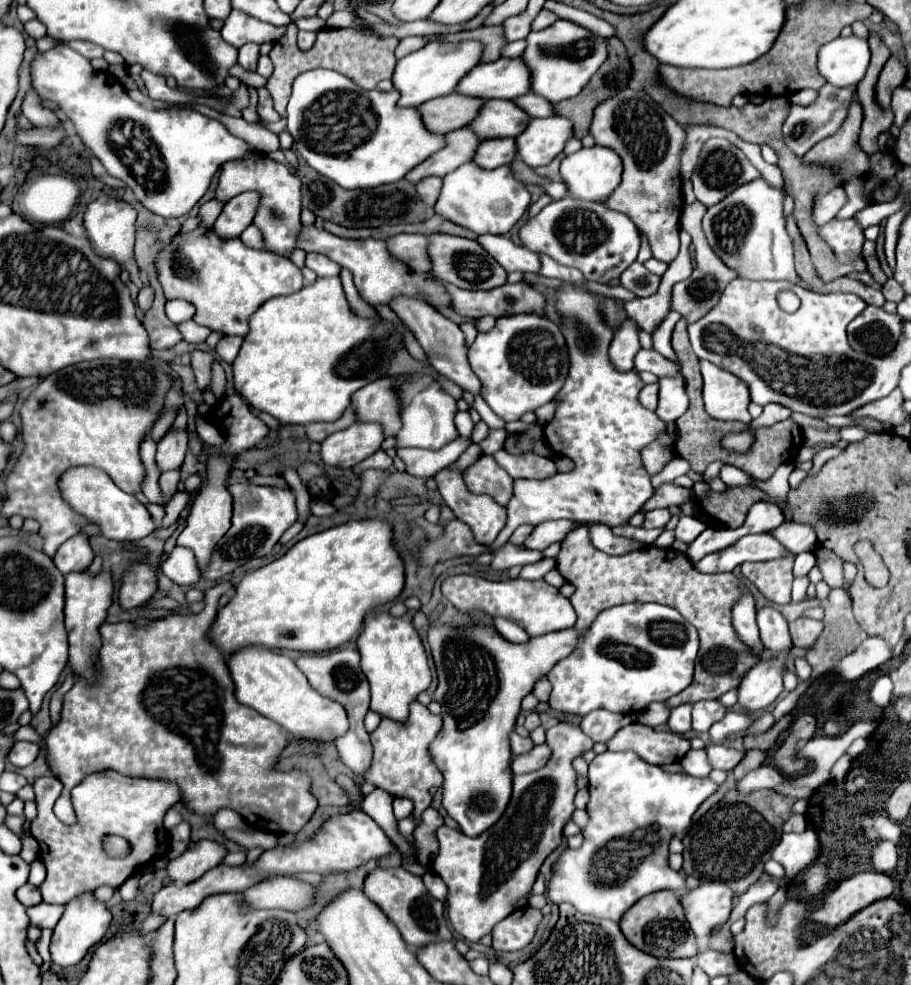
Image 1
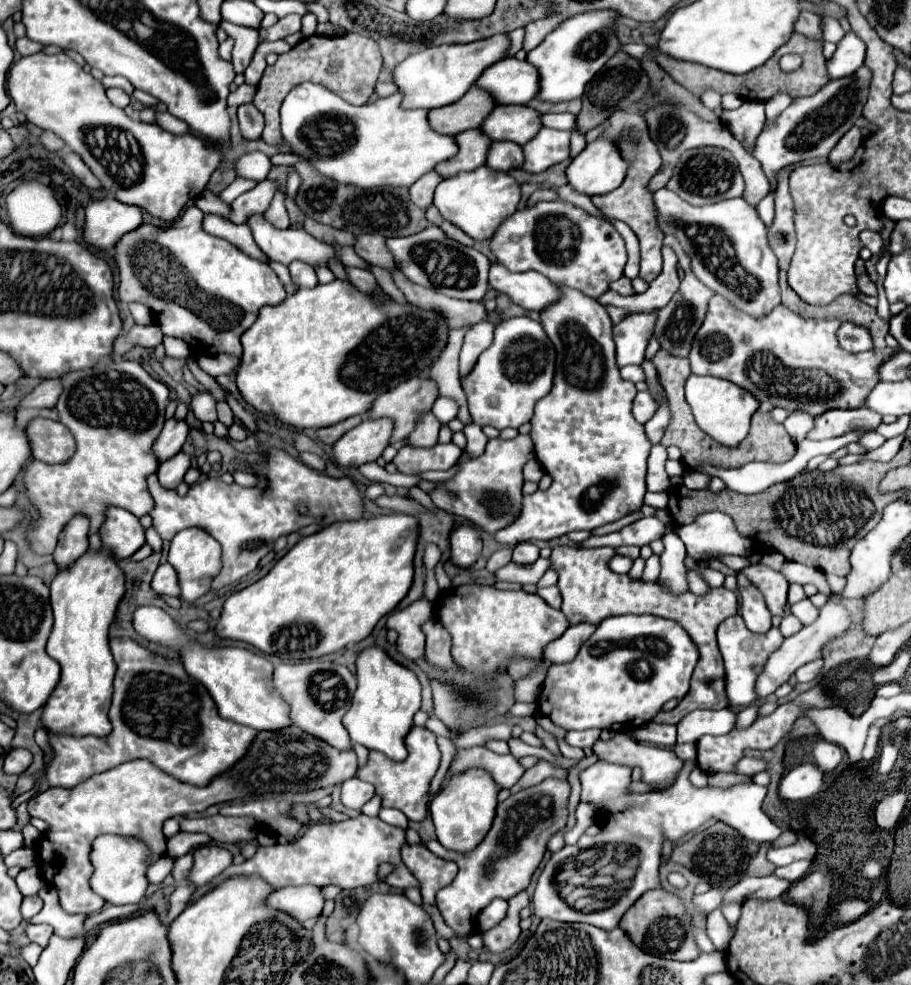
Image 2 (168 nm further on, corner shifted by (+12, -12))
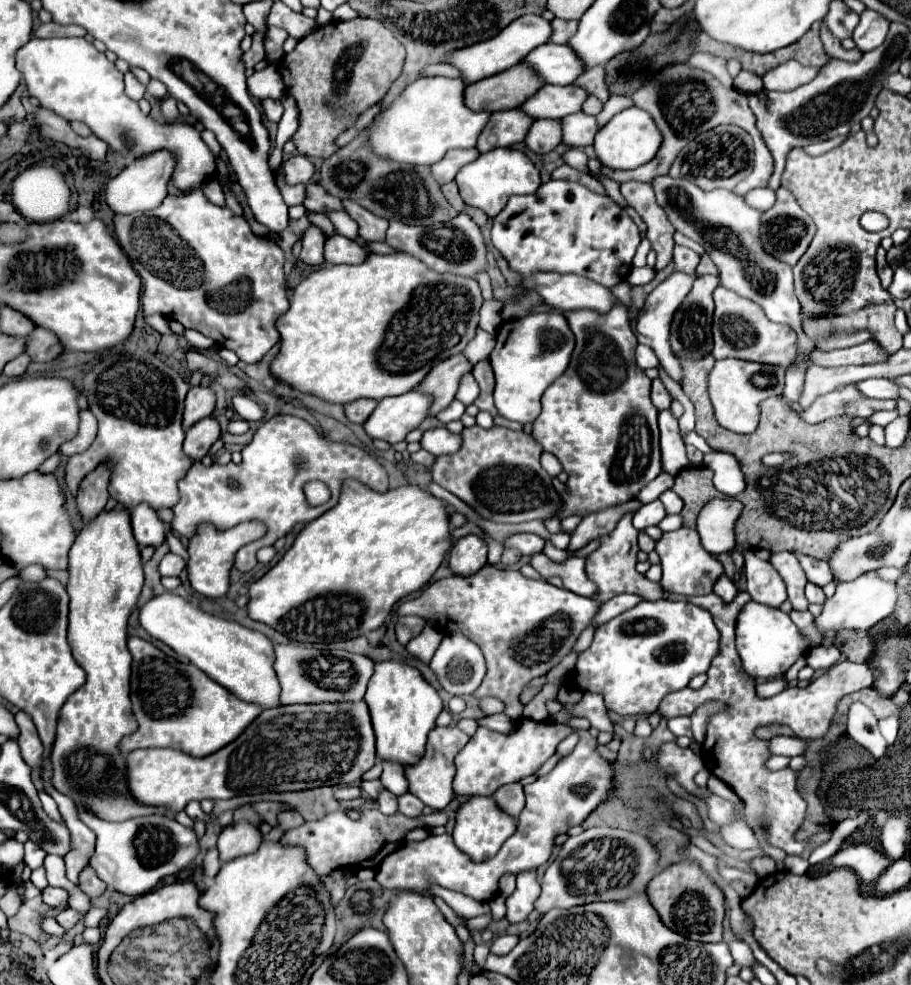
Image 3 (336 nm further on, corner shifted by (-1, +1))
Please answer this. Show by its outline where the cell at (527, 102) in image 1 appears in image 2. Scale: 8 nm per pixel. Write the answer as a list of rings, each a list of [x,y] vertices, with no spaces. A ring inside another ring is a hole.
[[[547,113],[547,115],[541,115],[541,123],[543,123],[543,127],[571,131],[575,127],[575,115],[571,115],[571,113],[563,113],[563,115]]]

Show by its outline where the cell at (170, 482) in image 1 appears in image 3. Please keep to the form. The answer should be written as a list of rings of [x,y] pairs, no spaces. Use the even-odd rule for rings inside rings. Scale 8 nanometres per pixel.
[[[208,416],[198,420],[194,426],[190,426],[186,430],[186,440],[184,440],[184,452],[194,458],[194,460],[202,460],[210,446],[220,438],[220,424],[216,418]]]

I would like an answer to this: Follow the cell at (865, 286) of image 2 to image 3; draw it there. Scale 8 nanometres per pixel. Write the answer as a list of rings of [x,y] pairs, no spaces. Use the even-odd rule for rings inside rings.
[[[880,246],[878,248],[878,258],[876,258],[876,262],[878,262],[878,276],[880,276],[880,282],[882,282],[882,286],[884,288],[888,288],[890,286],[890,282],[892,282],[892,268],[888,266],[888,262],[886,262],[886,250]]]

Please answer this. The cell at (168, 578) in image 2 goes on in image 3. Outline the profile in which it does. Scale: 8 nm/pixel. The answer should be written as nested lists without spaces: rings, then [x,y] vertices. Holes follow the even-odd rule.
[[[166,554],[160,562],[160,574],[162,576],[178,576],[184,568],[184,560],[178,554]]]

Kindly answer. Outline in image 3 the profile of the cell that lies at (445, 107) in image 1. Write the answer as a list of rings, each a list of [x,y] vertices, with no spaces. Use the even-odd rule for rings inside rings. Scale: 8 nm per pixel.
[[[520,62],[500,74],[466,86],[466,106],[488,112],[518,108],[542,86],[544,82],[538,74],[534,74],[526,62]]]

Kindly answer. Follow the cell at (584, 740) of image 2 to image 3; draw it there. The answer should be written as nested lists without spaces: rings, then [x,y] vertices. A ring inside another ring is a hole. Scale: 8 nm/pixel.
[[[570,734],[566,740],[562,740],[562,742],[558,744],[558,750],[556,750],[556,754],[558,754],[560,758],[568,756],[568,754],[574,750],[576,742],[578,742],[578,734]]]

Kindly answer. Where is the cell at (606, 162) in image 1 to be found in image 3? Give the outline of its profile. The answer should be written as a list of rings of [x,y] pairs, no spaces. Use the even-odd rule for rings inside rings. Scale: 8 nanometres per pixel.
[[[630,106],[622,112],[618,112],[594,138],[594,148],[598,152],[598,160],[604,166],[610,166],[614,170],[632,170],[646,162],[650,162],[658,148],[662,146],[662,134],[656,128],[650,114],[638,106]]]

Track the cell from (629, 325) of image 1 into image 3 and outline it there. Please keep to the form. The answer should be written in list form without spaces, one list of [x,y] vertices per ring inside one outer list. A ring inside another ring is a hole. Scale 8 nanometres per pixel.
[[[674,272],[672,276],[668,276],[646,300],[646,306],[642,310],[642,314],[638,316],[636,324],[634,324],[634,330],[636,330],[636,338],[640,344],[646,344],[650,346],[660,364],[664,366],[664,370],[668,372],[670,378],[674,378],[678,384],[682,382],[682,366],[678,362],[678,358],[674,358],[672,350],[670,350],[670,342],[668,342],[668,336],[670,336],[670,322],[672,322],[672,316],[674,312],[678,310],[678,306],[682,304],[682,300],[686,298],[686,294],[692,290],[692,284],[696,280],[696,274],[682,274],[682,272]]]

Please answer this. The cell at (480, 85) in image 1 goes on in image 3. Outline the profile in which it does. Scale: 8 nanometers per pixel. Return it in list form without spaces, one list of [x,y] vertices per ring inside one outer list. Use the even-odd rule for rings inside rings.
[[[542,44],[534,48],[528,56],[526,62],[534,66],[538,76],[546,84],[574,84],[576,78],[584,72],[582,62],[578,62],[578,56],[570,46],[560,46],[560,44]]]

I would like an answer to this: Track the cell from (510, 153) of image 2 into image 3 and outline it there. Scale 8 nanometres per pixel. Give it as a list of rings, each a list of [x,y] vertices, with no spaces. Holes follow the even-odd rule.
[[[536,120],[524,140],[532,152],[546,154],[562,142],[562,122],[560,120]]]

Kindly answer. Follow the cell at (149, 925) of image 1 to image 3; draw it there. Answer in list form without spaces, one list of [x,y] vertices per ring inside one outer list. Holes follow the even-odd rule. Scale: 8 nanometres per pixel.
[[[216,848],[206,854],[206,858],[202,862],[202,868],[204,868],[204,874],[210,876],[210,878],[214,878],[218,874],[218,870],[220,870],[220,854],[218,854]]]

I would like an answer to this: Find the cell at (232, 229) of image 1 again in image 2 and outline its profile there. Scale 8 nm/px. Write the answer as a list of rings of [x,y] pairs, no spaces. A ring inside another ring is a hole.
[[[261,181],[257,183],[255,189],[239,195],[233,203],[231,203],[231,213],[229,213],[229,221],[235,223],[235,225],[241,225],[241,223],[247,223],[251,215],[263,215],[273,199],[277,191],[277,183],[275,181]]]

